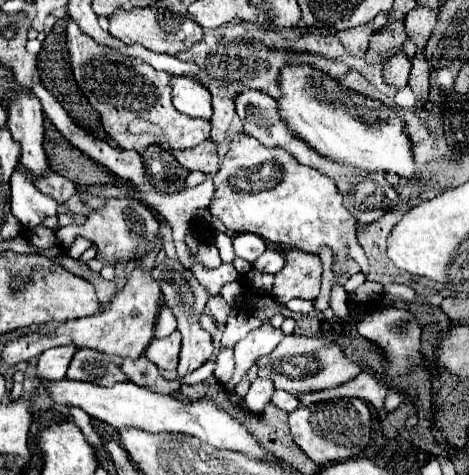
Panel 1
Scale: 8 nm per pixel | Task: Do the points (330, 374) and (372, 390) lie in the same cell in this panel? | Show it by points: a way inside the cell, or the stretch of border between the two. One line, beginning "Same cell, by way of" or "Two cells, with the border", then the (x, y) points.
Two cells, with the border (298, 397), (304, 394), (313, 394), (314, 392), (333, 390), (335, 387), (340, 387), (356, 379), (357, 375), (360, 375), (364, 370)

